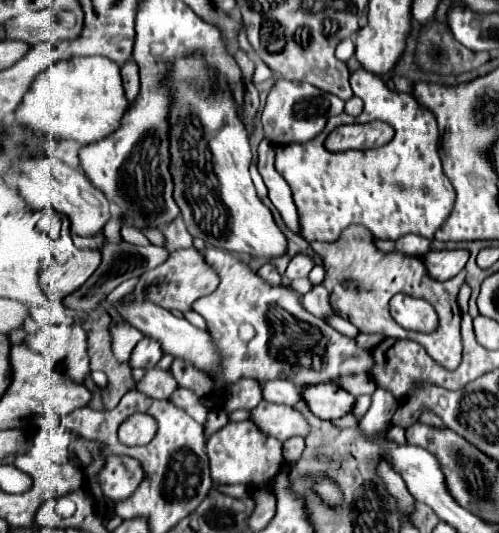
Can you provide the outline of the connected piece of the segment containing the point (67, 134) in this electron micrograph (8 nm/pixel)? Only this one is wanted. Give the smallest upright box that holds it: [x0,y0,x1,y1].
[16,56,128,146]

